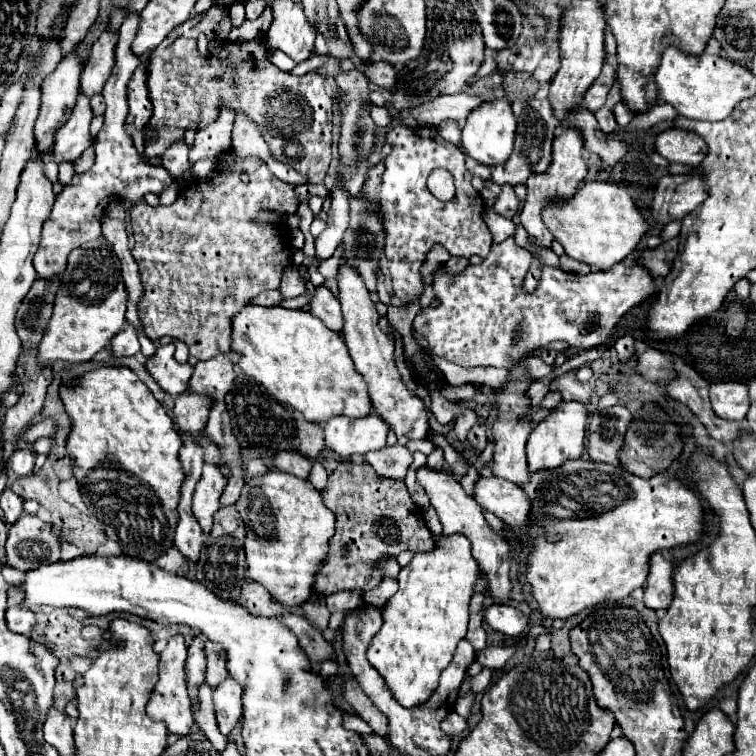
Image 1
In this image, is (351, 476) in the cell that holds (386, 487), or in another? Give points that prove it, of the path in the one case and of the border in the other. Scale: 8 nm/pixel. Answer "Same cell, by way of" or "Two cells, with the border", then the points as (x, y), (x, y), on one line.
Same cell, by way of (382, 494), (377, 496)

